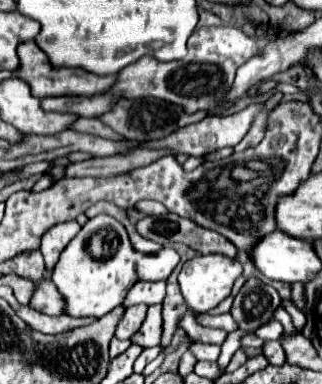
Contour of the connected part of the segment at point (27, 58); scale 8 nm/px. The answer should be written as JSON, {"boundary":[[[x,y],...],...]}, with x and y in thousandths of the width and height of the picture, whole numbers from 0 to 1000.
{"boundary":[[[78,107],[59,112],[53,122],[53,143],[59,143],[59,180],[53,180],[53,201],[84,211],[84,221],[96,227],[96,247],[102,253],[183,253],[183,247],[283,247],[283,242],[314,242],[320,232],[332,232],[332,221],[345,221],[345,211],[357,211],[357,195],[332,195],[332,201],[307,201],[289,190],[270,190],[258,180],[165,180],[152,154],[134,143],[134,133],[115,122],[109,107]]]}

